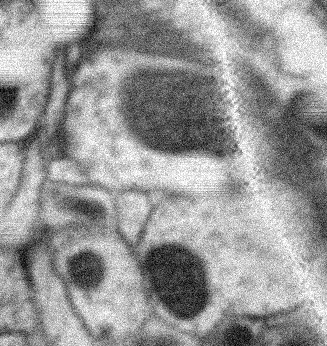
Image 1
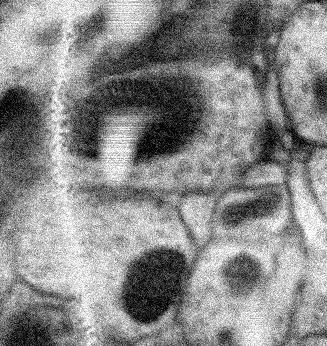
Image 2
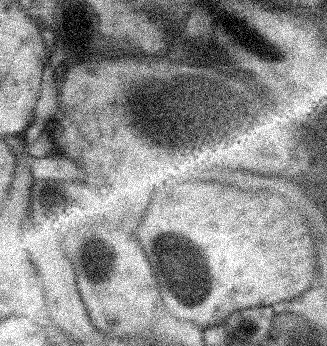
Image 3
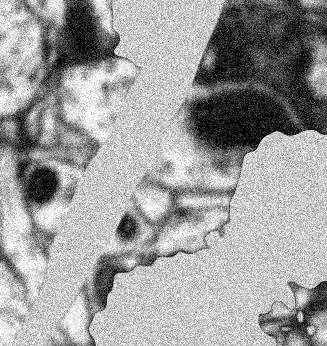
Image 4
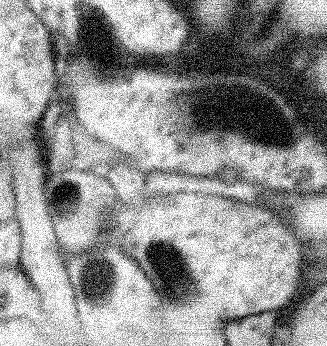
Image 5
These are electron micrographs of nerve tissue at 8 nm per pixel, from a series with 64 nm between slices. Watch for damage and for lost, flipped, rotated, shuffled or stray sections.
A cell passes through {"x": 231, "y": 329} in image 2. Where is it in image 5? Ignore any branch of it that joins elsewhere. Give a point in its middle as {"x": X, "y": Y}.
{"x": 122, "y": 317}

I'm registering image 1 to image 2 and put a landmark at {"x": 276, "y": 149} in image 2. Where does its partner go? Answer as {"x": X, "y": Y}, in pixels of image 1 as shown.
{"x": 54, "y": 146}

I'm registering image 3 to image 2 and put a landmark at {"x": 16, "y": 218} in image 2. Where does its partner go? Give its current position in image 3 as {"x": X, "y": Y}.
{"x": 317, "y": 224}

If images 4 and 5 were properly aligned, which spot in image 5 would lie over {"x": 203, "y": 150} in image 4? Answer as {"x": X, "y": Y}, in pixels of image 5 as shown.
{"x": 178, "y": 135}

